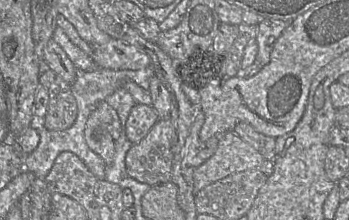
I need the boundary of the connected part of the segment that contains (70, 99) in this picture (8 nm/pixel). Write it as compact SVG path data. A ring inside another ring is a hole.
M44 54L39 82L47 88L49 93L48 108L45 117L42 119L42 124L52 131L63 131L70 128L78 114L71 85L52 69L44 67Z

